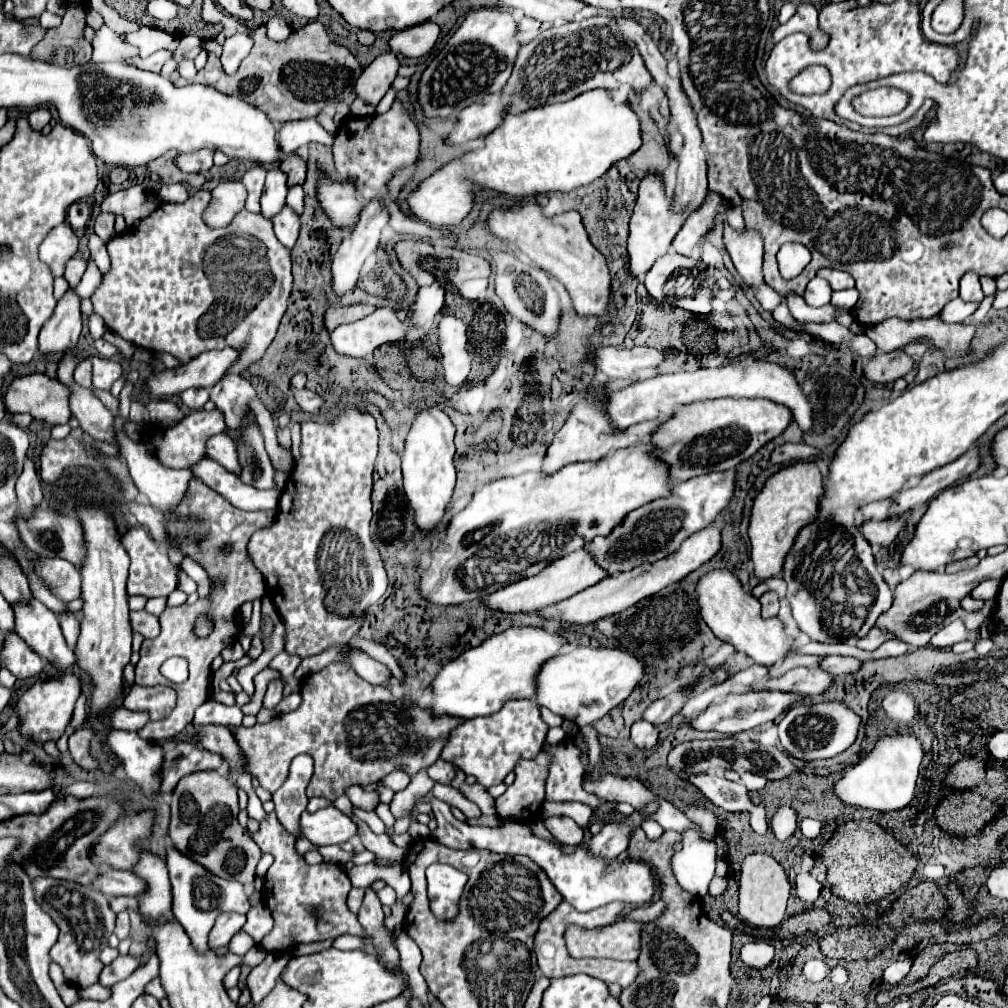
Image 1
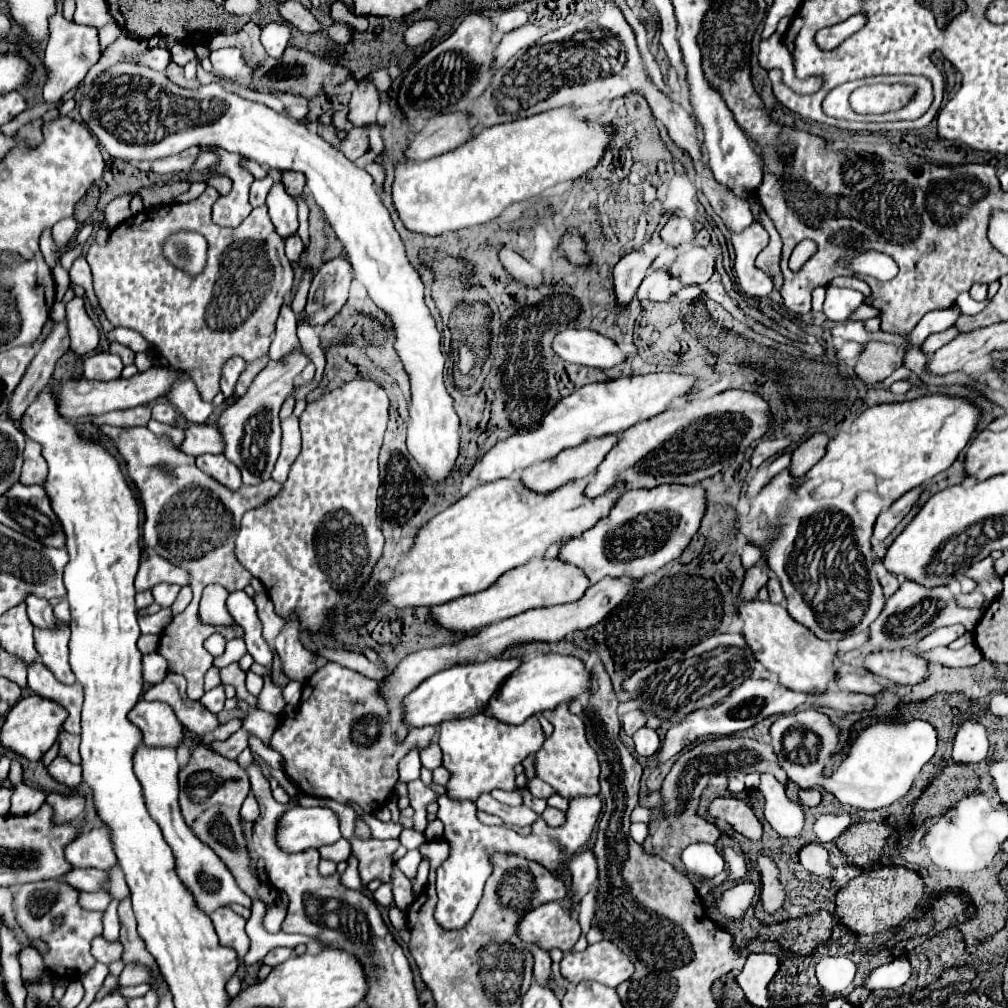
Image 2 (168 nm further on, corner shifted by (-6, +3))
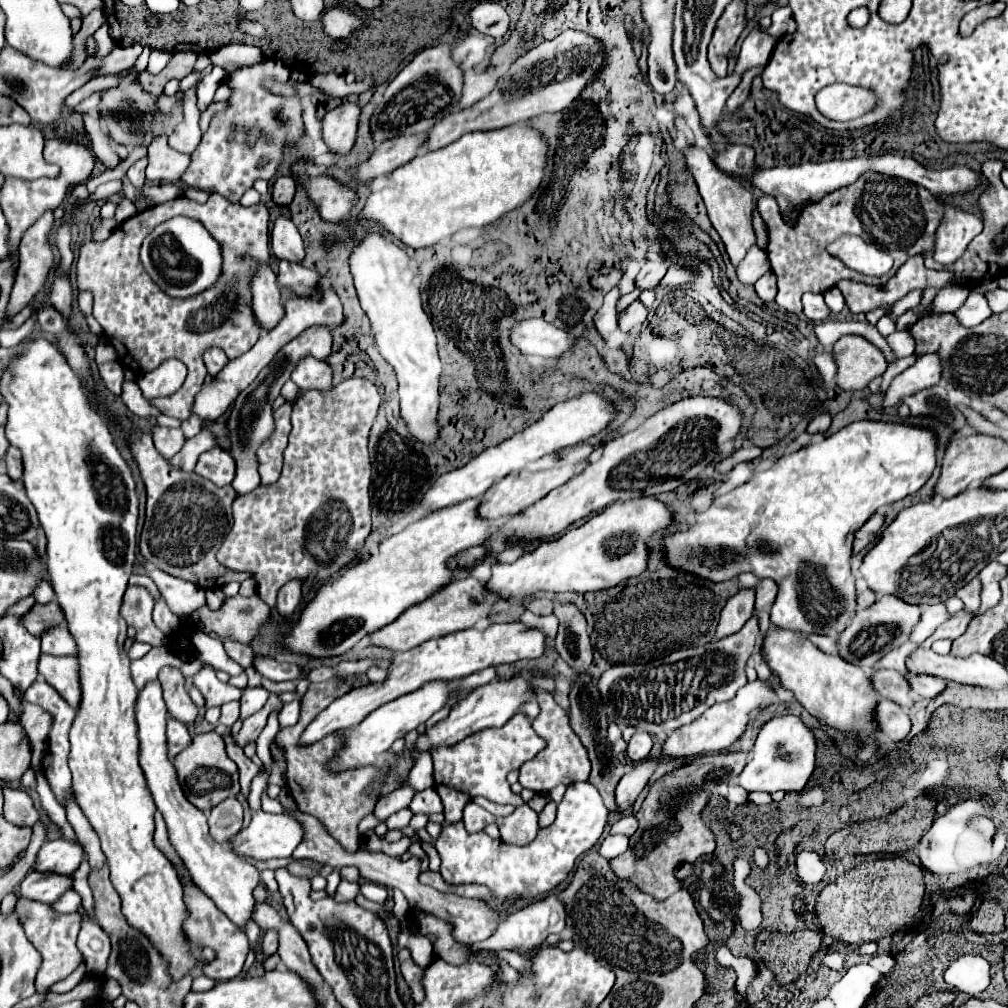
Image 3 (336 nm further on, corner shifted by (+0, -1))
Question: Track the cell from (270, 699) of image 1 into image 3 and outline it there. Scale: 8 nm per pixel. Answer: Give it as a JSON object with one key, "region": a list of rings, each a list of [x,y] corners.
{"region":[[[293,581],[289,585],[283,585],[279,595],[277,595],[277,609],[281,615],[291,615],[299,601],[301,601],[301,581]]]}

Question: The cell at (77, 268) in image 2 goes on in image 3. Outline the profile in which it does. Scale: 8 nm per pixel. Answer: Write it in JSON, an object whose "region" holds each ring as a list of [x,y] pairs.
{"region":[[[45,211],[21,237],[21,243],[19,243],[19,253],[21,253],[21,259],[19,259],[19,271],[17,271],[17,279],[15,279],[15,285],[13,285],[13,291],[11,291],[11,301],[7,305],[7,317],[13,317],[17,315],[25,305],[31,303],[31,299],[35,297],[35,293],[43,287],[43,281],[45,277],[49,275],[53,263],[57,261],[55,255],[53,255],[53,247],[49,243],[49,235],[51,235],[51,229],[53,229],[53,211]]]}

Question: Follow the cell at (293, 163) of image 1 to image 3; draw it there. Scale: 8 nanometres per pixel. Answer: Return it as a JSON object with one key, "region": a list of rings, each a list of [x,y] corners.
{"region":[[[279,177],[273,185],[273,203],[279,205],[279,207],[285,207],[293,201],[293,195],[295,195],[295,181],[293,177]]]}

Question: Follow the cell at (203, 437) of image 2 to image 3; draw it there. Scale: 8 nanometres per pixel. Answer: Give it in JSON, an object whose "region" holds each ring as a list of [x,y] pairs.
{"region":[[[155,425],[151,429],[151,437],[153,437],[153,443],[155,443],[157,451],[161,451],[161,455],[165,459],[171,459],[173,453],[177,453],[185,443],[185,437],[181,435],[181,429],[171,429],[171,427]]]}

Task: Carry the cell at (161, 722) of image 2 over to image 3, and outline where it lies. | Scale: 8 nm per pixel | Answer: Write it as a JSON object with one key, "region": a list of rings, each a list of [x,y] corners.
{"region":[[[169,719],[167,721],[167,745],[169,745],[169,757],[173,759],[175,755],[179,755],[183,749],[187,749],[191,745],[191,735],[187,725]]]}

